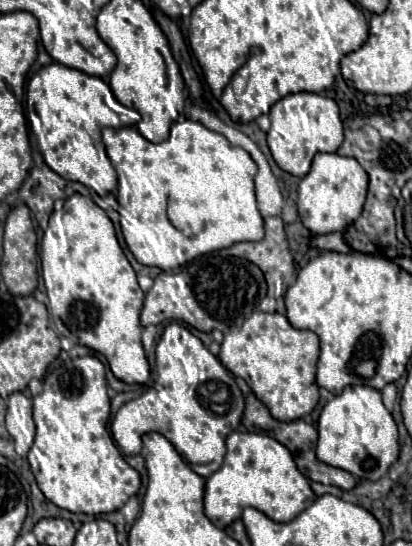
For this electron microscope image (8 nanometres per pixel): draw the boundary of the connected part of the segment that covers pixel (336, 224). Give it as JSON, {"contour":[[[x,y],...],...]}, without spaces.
{"contour":[[[317,154],[313,158],[311,170],[303,176],[299,184],[299,218],[307,230],[313,234],[331,234],[343,232],[353,224],[363,208],[367,194],[367,174],[355,158],[339,154]]]}

